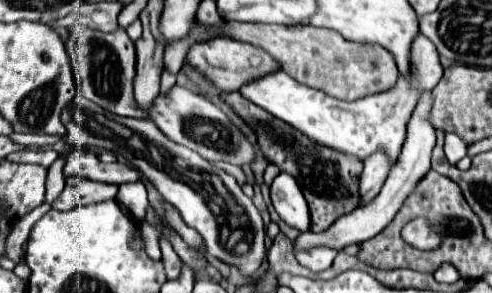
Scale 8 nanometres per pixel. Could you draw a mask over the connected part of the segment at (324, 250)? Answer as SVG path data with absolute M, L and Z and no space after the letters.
M314 247L314 249L308 249L308 251L300 251L296 255L298 263L302 263L304 267L312 269L312 271L324 271L332 265L334 257L336 257L336 249L330 249L330 247Z

